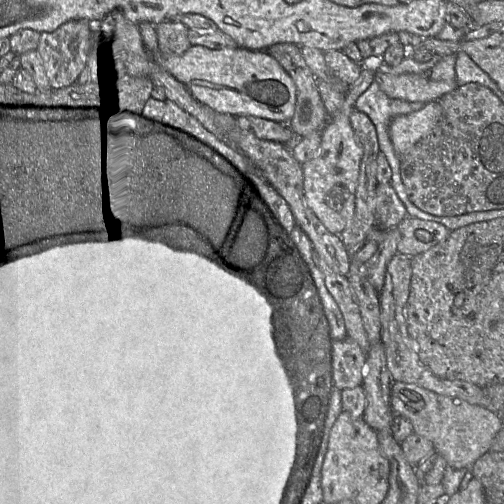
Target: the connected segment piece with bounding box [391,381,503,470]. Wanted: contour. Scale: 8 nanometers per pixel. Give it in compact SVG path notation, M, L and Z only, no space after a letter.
M392 382L391 408L394 415L409 419L414 433L431 441L435 451L453 468L472 470L472 465L490 450L491 443L503 427L501 415L494 411L413 383Z

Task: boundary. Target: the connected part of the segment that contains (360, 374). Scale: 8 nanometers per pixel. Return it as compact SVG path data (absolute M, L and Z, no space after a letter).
M346 337L332 342L333 384L340 390L363 385L366 356L357 342Z

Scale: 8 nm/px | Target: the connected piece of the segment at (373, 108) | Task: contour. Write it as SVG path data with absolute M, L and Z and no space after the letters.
M375 80L354 103L353 108L367 115L373 123L379 150L389 158L394 171L400 171L400 161L390 139L389 125L395 117L418 111L424 105L388 97Z

